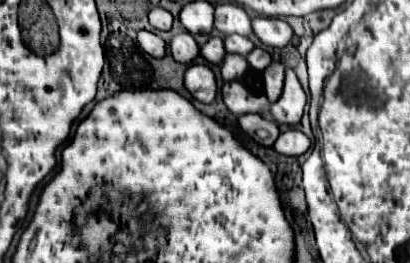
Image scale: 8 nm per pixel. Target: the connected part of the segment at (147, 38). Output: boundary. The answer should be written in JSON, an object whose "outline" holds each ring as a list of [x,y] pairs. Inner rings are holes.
{"outline":[[[141,30],[141,32],[137,34],[137,38],[139,38],[141,48],[143,48],[147,54],[151,54],[151,56],[155,56],[155,58],[163,58],[163,56],[165,56],[165,52],[167,52],[165,42],[163,42],[163,38],[159,38],[157,34],[147,32],[147,30]]]}

